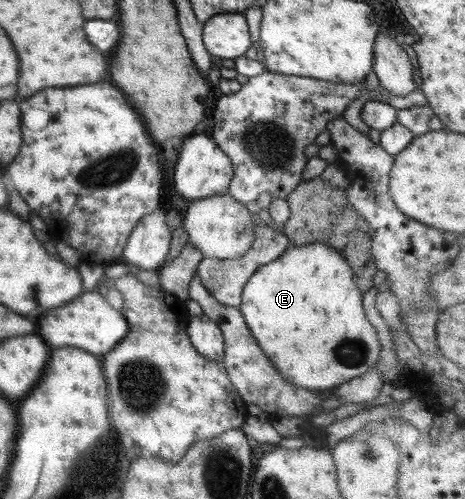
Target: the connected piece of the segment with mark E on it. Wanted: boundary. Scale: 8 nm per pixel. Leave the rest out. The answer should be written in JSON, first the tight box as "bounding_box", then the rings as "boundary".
{"bounding_box":[238,243,380,390],"boundary":[[[321,243],[289,245],[280,257],[261,265],[243,285],[238,307],[246,327],[273,366],[291,384],[310,390],[335,388],[362,375],[376,363],[380,343],[376,329],[368,322],[362,308],[363,293],[358,291],[353,271],[335,249]]]}

